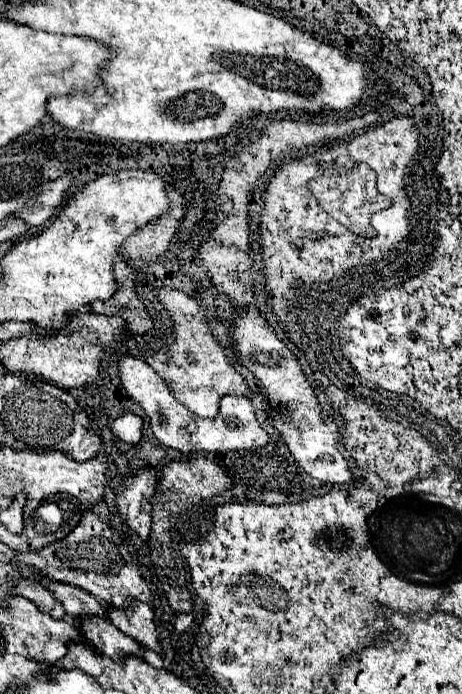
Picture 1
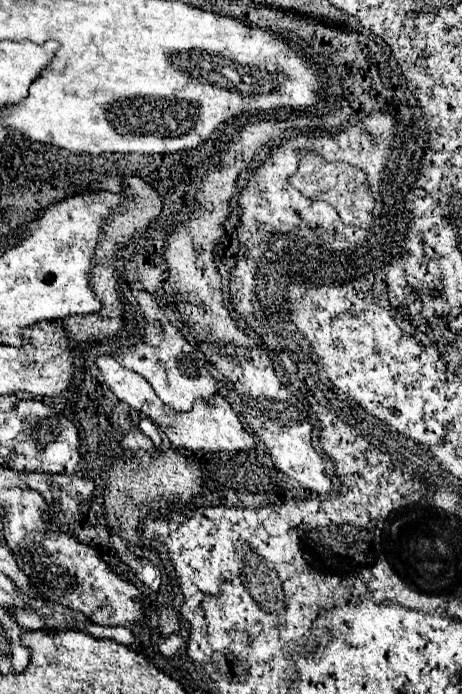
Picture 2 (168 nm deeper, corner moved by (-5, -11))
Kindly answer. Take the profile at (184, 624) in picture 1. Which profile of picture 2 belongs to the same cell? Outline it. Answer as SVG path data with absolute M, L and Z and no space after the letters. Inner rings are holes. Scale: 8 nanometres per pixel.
M179 633L169 635L159 646L159 652L165 658L172 658L183 643L183 637Z

